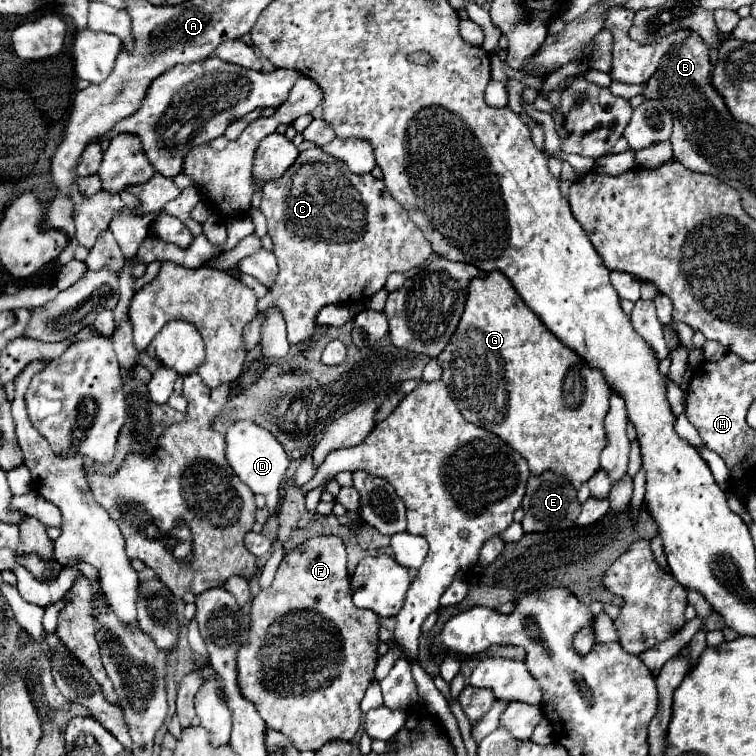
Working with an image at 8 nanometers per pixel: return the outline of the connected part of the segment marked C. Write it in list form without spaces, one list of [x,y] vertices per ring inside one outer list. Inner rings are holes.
[[[319,147],[301,151],[299,159],[285,171],[281,179],[269,181],[263,187],[261,211],[267,217],[273,253],[279,263],[279,275],[271,293],[259,301],[259,313],[263,313],[269,305],[277,305],[287,321],[291,345],[313,341],[317,331],[315,317],[321,307],[329,303],[347,303],[347,299],[357,301],[363,297],[373,297],[385,287],[391,273],[407,273],[419,267],[433,253],[421,229],[391,197],[381,179],[375,179],[371,173],[351,173],[343,161],[323,153]]]

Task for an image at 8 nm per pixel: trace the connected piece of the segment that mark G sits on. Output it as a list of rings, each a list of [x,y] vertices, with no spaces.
[[[501,271],[489,273],[487,279],[477,277],[471,281],[463,317],[445,351],[439,355],[439,367],[443,371],[441,381],[447,385],[461,415],[473,425],[495,433],[521,453],[529,463],[531,475],[553,471],[579,489],[593,473],[597,473],[599,455],[607,445],[603,421],[609,411],[611,391],[601,371],[587,367],[575,351],[565,347],[525,305]]]

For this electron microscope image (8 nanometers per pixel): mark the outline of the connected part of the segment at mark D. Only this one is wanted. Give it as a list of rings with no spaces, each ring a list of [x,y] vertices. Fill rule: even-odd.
[[[239,421],[227,431],[227,461],[233,467],[235,475],[253,491],[267,497],[267,507],[275,509],[279,499],[279,483],[285,477],[289,467],[289,457],[283,445],[263,427],[255,425],[253,421]]]

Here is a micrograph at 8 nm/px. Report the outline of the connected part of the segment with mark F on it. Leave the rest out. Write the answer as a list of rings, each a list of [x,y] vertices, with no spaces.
[[[325,535],[307,541],[285,555],[275,581],[251,601],[249,637],[237,649],[237,685],[247,701],[257,705],[263,721],[291,737],[299,751],[319,751],[329,741],[351,741],[363,723],[359,703],[375,677],[379,617],[353,605],[347,551],[339,537]]]

